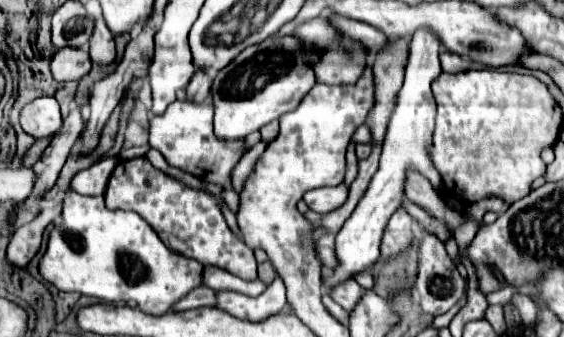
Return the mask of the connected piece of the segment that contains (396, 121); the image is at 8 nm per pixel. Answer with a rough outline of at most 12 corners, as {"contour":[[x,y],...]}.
{"contour":[[417,29],[379,171],[335,237],[327,289],[379,261],[387,217],[411,165],[441,189],[427,157],[439,37]]}

